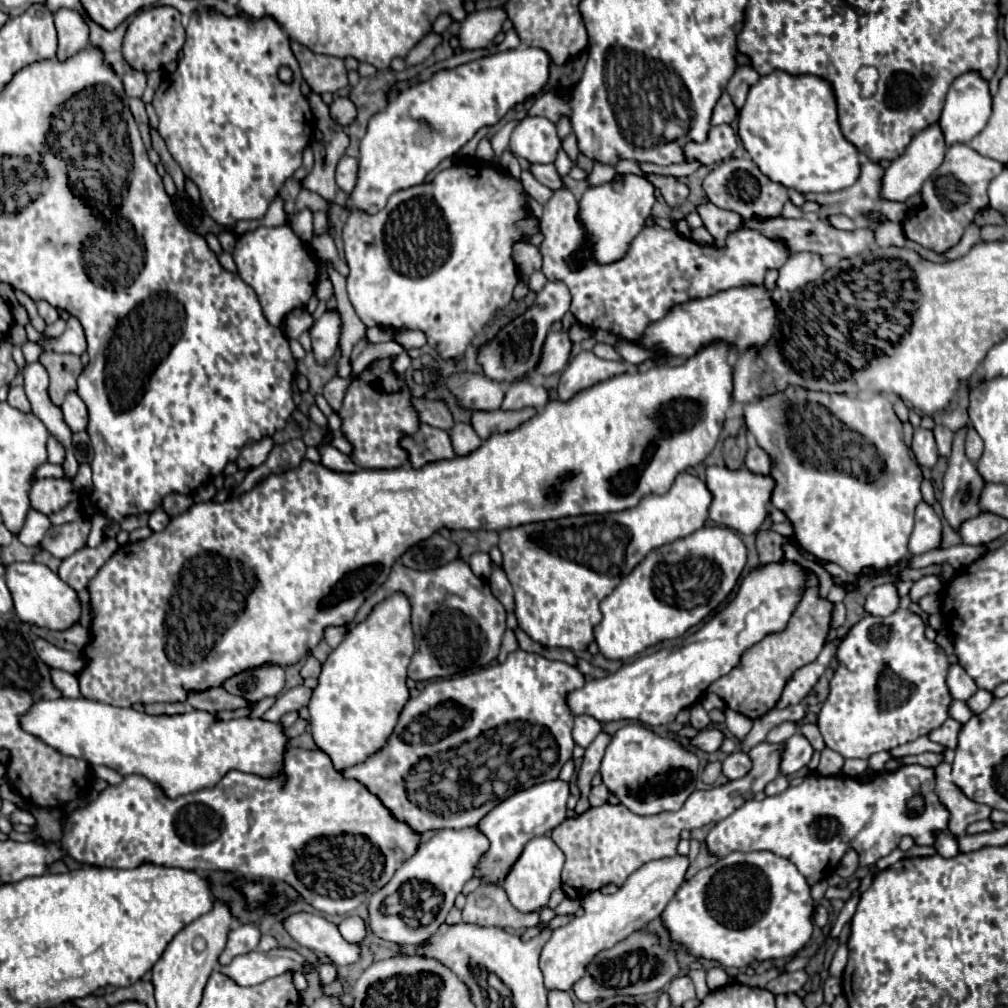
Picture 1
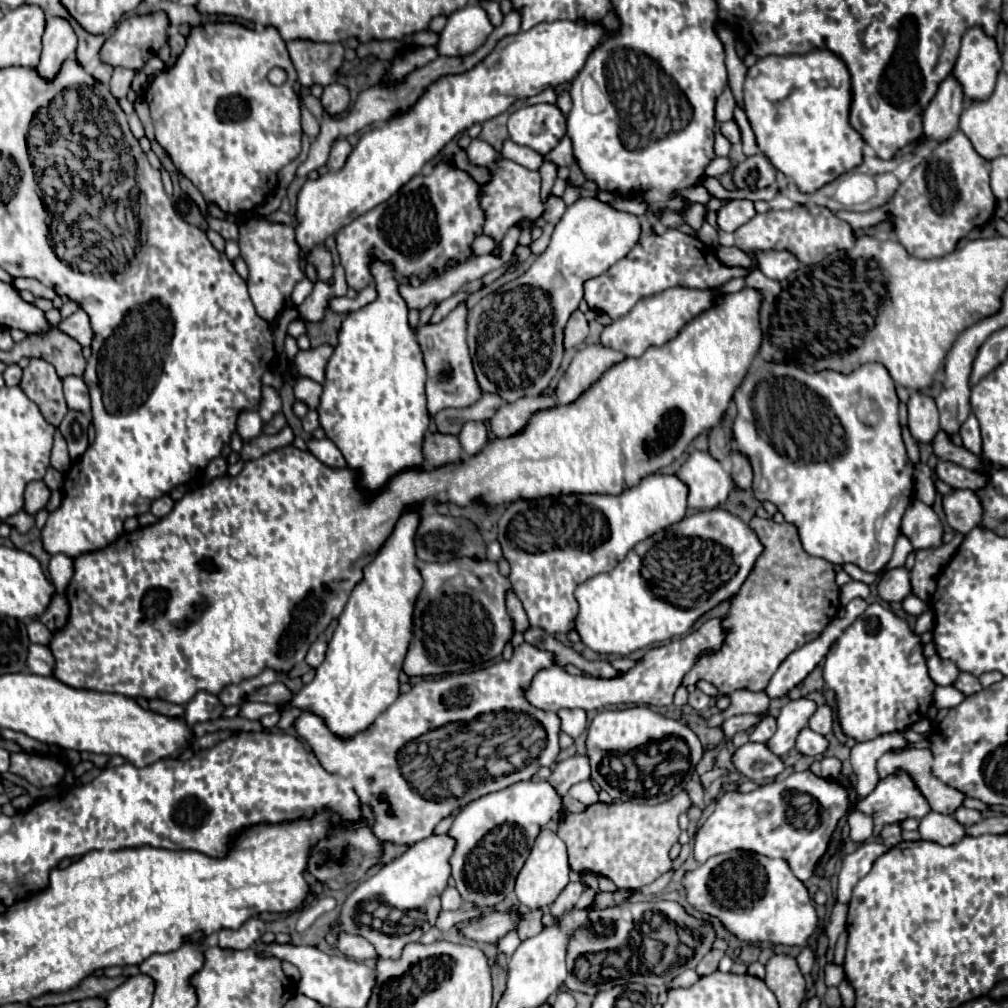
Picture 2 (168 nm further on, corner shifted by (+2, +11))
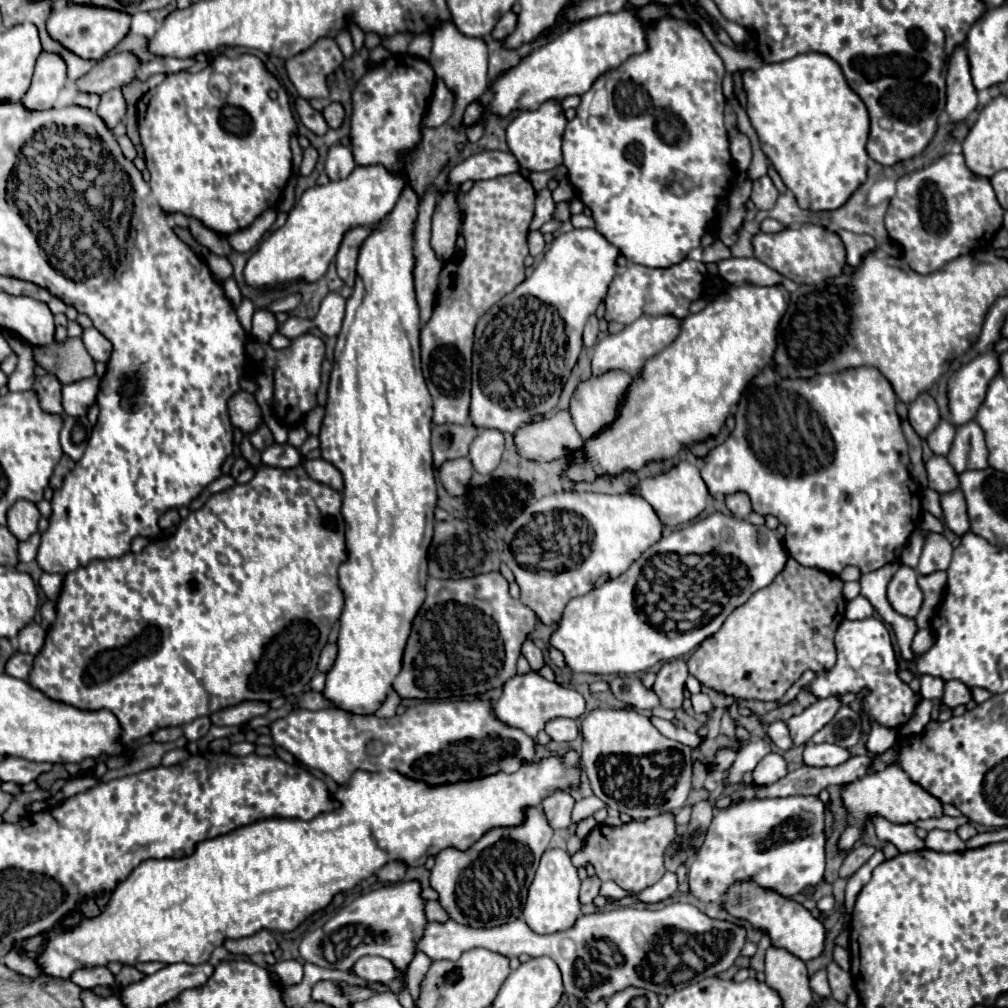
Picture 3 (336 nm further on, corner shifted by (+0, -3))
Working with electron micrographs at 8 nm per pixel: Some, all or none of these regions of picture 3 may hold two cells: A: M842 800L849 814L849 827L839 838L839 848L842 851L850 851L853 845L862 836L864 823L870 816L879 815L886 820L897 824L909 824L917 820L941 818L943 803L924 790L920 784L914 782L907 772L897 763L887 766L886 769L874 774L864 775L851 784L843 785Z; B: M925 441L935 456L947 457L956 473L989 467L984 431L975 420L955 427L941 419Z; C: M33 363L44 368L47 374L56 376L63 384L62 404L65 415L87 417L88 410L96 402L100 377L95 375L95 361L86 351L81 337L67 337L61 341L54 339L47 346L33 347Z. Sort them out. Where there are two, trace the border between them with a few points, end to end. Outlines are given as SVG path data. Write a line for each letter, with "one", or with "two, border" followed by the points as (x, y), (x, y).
A: one
B: two, border (955, 427), (954, 437), (947, 452), (947, 457)
C: two, border (94, 375), (78, 379), (63, 385)

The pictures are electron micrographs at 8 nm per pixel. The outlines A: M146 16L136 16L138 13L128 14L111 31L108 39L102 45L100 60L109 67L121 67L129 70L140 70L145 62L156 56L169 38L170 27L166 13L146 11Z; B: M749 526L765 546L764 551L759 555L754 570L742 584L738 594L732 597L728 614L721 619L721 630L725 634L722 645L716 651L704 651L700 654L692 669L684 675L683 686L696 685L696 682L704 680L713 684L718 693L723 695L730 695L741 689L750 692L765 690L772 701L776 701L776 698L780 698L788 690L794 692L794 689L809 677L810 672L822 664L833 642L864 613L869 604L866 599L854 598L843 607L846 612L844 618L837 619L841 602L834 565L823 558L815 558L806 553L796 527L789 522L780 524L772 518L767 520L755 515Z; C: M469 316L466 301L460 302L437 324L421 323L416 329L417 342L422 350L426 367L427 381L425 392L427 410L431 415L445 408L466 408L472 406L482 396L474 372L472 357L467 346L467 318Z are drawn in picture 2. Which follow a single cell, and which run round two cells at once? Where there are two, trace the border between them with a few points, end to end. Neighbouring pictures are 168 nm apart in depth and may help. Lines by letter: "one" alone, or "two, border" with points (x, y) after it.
A: one
B: two, border (835, 616), (814, 639), (792, 651), (779, 664), (765, 689)
C: one

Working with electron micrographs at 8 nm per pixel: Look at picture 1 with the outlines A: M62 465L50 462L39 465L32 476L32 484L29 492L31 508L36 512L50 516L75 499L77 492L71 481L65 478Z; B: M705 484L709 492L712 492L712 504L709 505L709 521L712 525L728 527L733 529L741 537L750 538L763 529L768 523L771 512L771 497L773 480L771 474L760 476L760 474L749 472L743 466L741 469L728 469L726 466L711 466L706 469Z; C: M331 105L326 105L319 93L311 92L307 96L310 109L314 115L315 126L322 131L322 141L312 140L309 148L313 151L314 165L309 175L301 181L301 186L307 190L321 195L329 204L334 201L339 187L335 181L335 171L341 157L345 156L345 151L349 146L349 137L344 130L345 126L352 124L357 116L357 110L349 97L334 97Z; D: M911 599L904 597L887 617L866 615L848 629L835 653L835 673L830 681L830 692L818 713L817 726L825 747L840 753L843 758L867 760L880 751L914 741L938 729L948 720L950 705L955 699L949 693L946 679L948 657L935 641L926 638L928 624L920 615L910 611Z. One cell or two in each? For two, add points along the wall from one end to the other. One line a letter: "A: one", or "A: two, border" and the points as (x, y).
A: two, border (64, 478), (44, 477), (36, 479), (32, 483)
B: one
C: two, border (329, 106), (330, 116), (343, 127)
D: one

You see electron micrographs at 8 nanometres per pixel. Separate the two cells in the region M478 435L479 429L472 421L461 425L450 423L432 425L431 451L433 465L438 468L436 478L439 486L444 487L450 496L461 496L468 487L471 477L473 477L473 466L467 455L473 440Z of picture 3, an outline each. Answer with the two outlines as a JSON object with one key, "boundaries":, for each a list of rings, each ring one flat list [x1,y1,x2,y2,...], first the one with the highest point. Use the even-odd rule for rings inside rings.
{"boundaries":[[[472,421,468,424,432,425,431,451,433,465,440,467,445,460,467,457,479,429]],[[468,457,445,460,438,467,438,484,446,489,450,496,461,496,473,477,473,466]]]}

